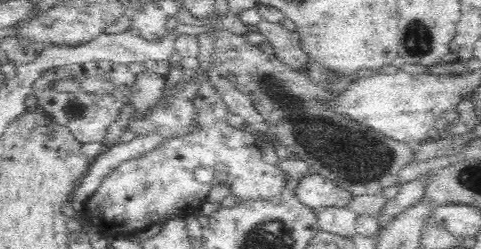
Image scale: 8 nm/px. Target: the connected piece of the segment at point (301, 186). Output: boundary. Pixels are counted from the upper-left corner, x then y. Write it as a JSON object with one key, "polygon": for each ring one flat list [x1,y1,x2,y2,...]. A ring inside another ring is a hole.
{"polygon":[[312,172,299,177,294,192,302,204,312,210,332,206,346,207,352,198,347,190,339,187,333,180]]}

